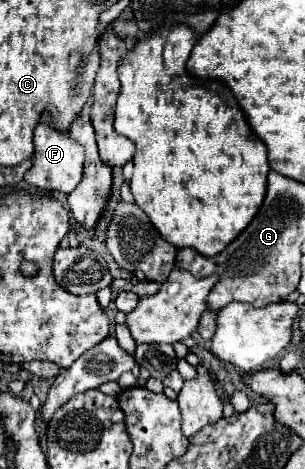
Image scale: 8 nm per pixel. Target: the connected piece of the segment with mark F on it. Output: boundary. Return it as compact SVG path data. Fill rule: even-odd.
M44 115L46 119L42 119L40 125L34 129L34 157L32 167L24 175L24 181L40 191L62 191L68 195L76 189L76 185L82 179L84 149L68 133L56 133L56 129L50 127L50 115Z

